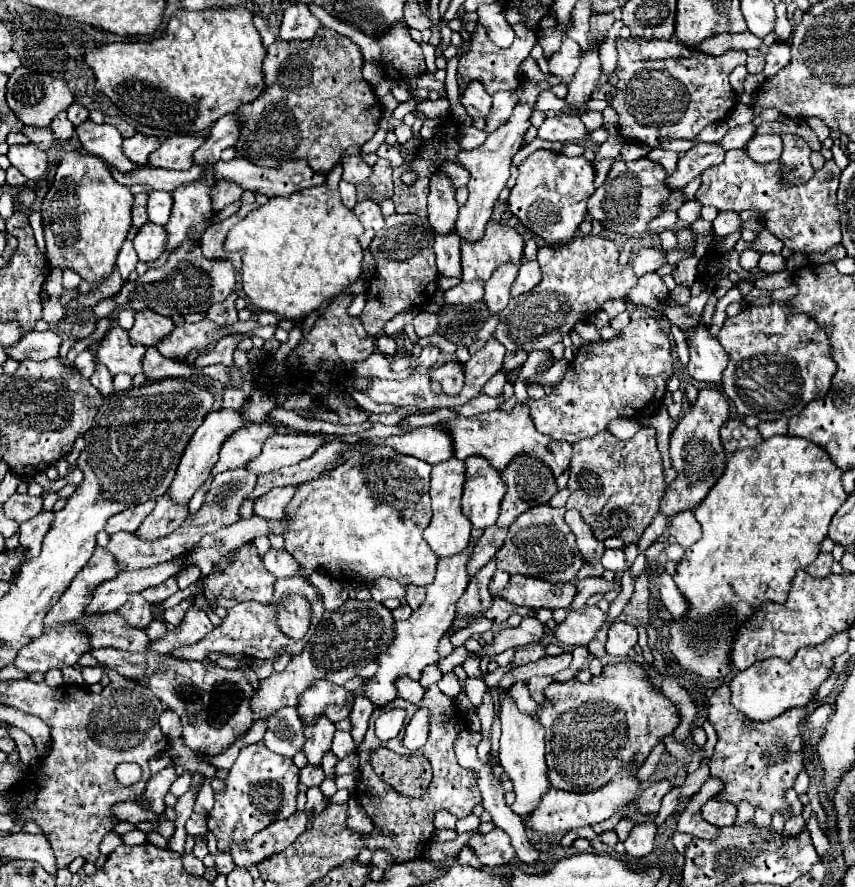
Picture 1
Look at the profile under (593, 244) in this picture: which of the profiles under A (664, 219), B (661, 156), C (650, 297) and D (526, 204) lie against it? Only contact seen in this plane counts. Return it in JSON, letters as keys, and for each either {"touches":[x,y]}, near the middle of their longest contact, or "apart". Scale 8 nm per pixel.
{"A":"apart","B":"apart","C":{"touches":[633,288]},"D":{"touches":[560,242]}}

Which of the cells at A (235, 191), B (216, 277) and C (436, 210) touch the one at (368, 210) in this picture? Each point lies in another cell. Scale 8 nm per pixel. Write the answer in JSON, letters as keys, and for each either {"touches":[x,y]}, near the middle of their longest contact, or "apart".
{"A":"apart","B":"apart","C":"apart"}

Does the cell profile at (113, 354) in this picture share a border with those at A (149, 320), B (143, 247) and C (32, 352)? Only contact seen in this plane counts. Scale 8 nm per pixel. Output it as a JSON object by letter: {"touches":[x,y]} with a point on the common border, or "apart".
{"A":{"touches":[132,341]},"B":"apart","C":"apart"}

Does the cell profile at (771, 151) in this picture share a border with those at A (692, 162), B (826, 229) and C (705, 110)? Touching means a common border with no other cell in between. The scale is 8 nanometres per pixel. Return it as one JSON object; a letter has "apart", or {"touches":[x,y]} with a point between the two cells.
{"A":"apart","B":{"touches":[758,161]},"C":"apart"}

